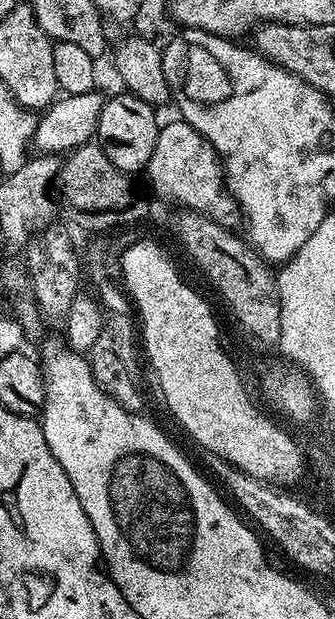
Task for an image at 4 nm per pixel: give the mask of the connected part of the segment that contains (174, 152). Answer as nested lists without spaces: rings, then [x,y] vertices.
[[[174,119],[168,125],[164,124],[157,135],[157,143],[153,147],[153,155],[149,159],[145,170],[146,176],[151,176],[151,185],[163,197],[172,197],[183,204],[187,211],[203,213],[209,219],[213,219],[218,225],[224,225],[227,229],[235,229],[238,221],[241,221],[241,210],[235,196],[231,194],[225,180],[223,162],[211,144],[204,139],[199,132],[185,120]]]

